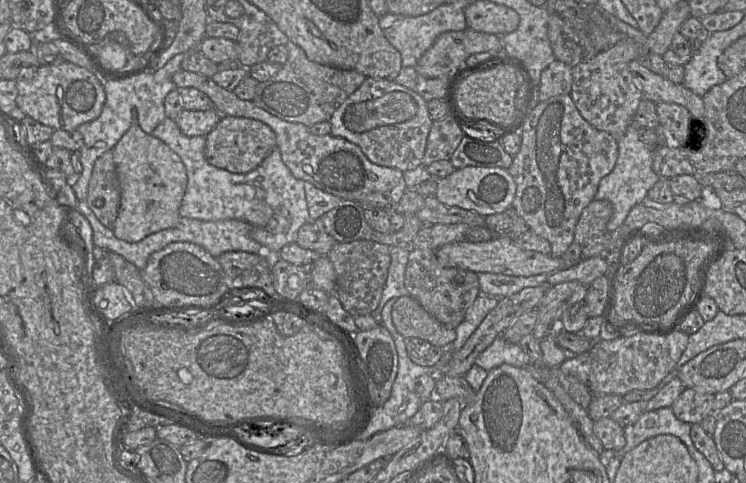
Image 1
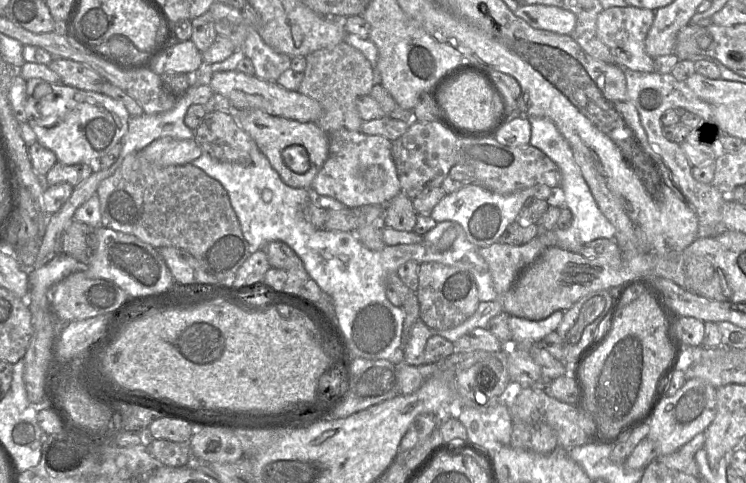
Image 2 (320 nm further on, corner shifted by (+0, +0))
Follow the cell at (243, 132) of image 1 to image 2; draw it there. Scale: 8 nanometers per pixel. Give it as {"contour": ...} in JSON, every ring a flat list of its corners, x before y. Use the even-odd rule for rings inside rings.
{"contour":[[232,110,237,124,256,142,283,182,293,188,310,189,329,155,329,134,317,123,302,123,261,110]]}

